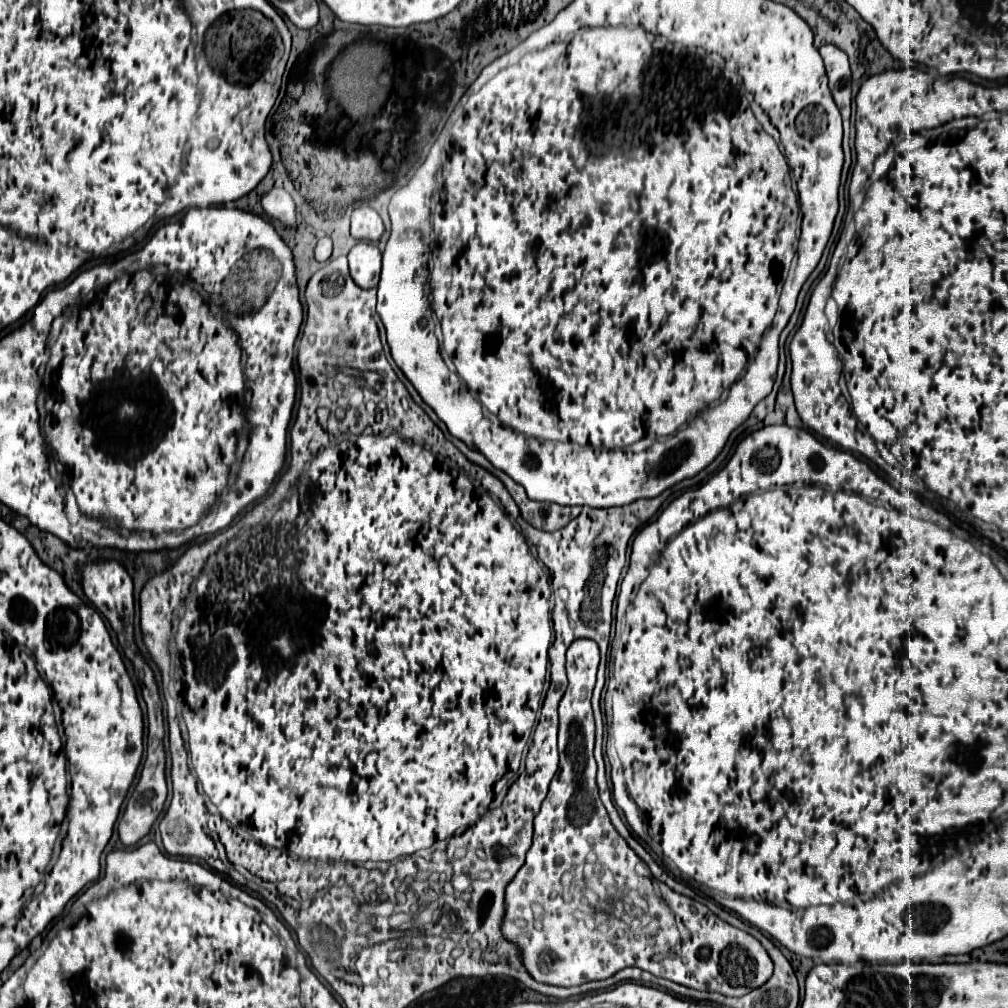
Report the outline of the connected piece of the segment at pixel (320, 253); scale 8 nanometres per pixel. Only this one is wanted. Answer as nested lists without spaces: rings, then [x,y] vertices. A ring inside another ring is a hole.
[[[320,238],[316,248],[314,248],[314,258],[318,262],[326,262],[330,258],[330,254],[332,254],[332,240],[330,238]]]

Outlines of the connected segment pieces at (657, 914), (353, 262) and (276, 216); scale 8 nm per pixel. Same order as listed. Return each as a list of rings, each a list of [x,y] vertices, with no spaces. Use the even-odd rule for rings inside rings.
[[[590,638],[574,640],[566,651],[568,686],[564,698],[560,700],[558,732],[560,768],[550,782],[550,792],[544,798],[538,816],[534,818],[534,838],[526,854],[526,864],[506,886],[506,918],[502,918],[502,936],[506,936],[506,940],[510,940],[512,944],[518,944],[518,952],[522,956],[526,972],[542,984],[566,988],[580,986],[592,980],[606,980],[622,968],[636,966],[658,978],[666,978],[694,990],[718,992],[724,996],[744,996],[762,986],[772,976],[772,960],[764,946],[748,932],[742,932],[716,918],[704,904],[674,892],[666,884],[653,878],[653,885],[660,895],[658,896],[652,888],[651,872],[648,872],[646,866],[642,866],[644,870],[636,872],[638,864],[644,862],[614,830],[608,812],[598,798],[593,754],[595,721],[591,706],[598,662],[598,644]],[[544,950],[554,954],[548,974],[538,968],[538,958]]]
[[[358,242],[350,254],[350,276],[360,288],[374,288],[380,280],[380,250],[376,244]]]
[[[272,188],[260,198],[262,210],[272,220],[280,220],[288,230],[296,230],[296,206],[284,188]]]

